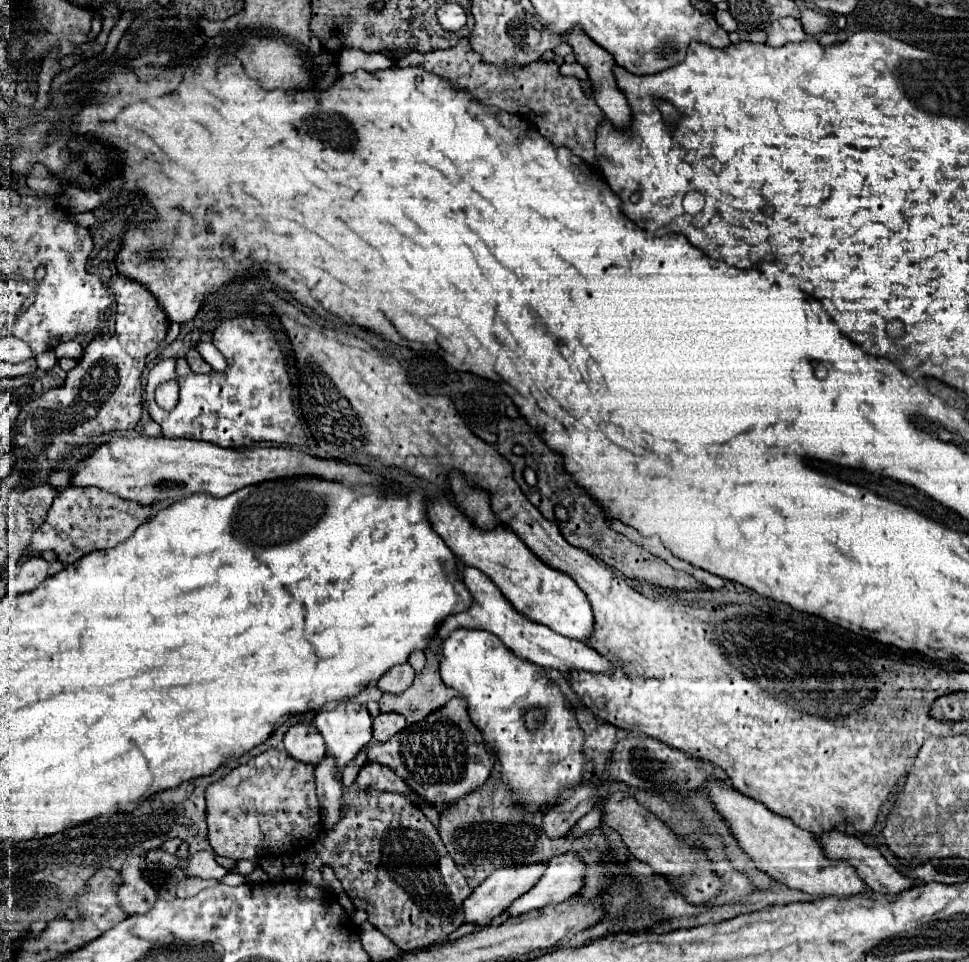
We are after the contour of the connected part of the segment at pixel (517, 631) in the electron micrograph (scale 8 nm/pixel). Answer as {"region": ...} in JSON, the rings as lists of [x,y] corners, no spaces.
{"region":[[[458,564],[458,568],[460,568],[460,580],[464,580],[464,586],[472,592],[472,608],[464,610],[456,616],[448,616],[448,620],[442,620],[442,624],[438,628],[438,634],[442,640],[448,638],[450,632],[454,632],[458,628],[480,628],[480,630],[488,630],[488,632],[496,634],[506,644],[506,648],[516,652],[516,656],[530,660],[532,664],[542,666],[542,668],[556,668],[560,672],[568,672],[574,668],[576,670],[582,668],[588,672],[610,672],[614,668],[604,656],[600,656],[598,652],[588,648],[584,642],[556,634],[554,630],[550,630],[542,624],[530,622],[528,618],[518,614],[484,572],[480,572],[476,568],[468,568],[464,564]]]}

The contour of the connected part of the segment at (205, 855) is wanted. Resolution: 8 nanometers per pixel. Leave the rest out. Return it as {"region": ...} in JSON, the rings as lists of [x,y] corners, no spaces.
{"region":[[[196,852],[192,854],[186,862],[182,862],[182,872],[186,876],[194,876],[194,878],[214,878],[214,880],[220,880],[228,870],[222,868],[216,860],[214,860],[214,854],[212,852]]]}

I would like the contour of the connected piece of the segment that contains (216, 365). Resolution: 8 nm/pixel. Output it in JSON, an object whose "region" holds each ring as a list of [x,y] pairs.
{"region":[[[198,342],[196,350],[200,352],[200,356],[216,370],[216,372],[224,372],[226,370],[226,358],[218,352],[218,348],[212,342]]]}

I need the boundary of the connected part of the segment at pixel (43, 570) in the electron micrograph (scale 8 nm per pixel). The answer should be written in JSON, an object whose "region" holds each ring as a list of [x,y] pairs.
{"region":[[[30,556],[24,564],[20,564],[20,566],[16,568],[16,574],[14,574],[12,580],[10,580],[8,592],[10,592],[10,594],[30,592],[30,590],[34,590],[42,580],[50,578],[52,574],[60,572],[62,568],[64,568],[64,564],[62,564],[60,560],[46,562],[42,556]]]}

